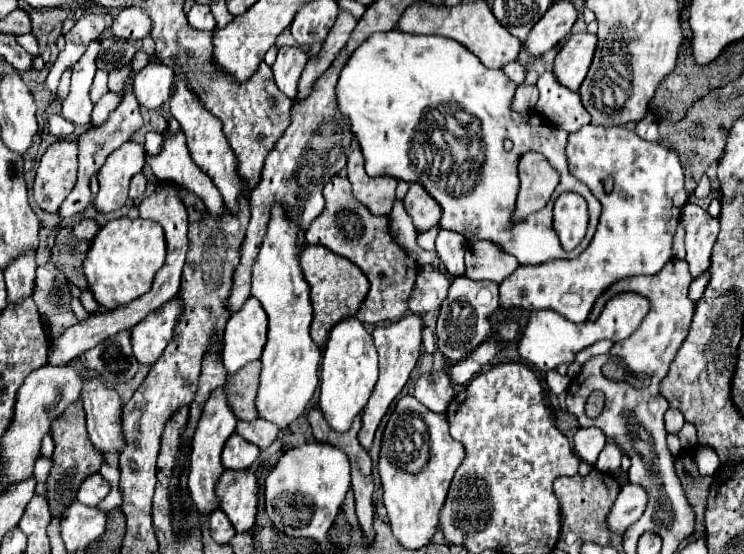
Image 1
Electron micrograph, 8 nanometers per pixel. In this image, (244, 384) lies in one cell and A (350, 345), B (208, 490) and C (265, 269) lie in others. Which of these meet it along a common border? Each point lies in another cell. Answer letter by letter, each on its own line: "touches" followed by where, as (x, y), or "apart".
A: apart
B: touches (229, 404)
C: touches (257, 390)

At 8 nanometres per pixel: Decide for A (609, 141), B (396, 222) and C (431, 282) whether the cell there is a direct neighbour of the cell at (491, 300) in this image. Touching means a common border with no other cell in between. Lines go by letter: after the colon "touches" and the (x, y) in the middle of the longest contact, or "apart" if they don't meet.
A: touches (498, 296)
B: apart
C: touches (445, 296)

